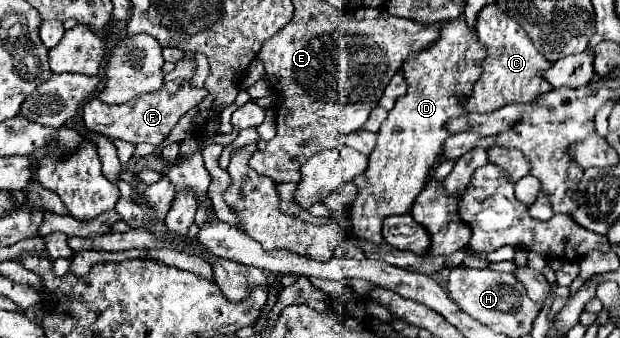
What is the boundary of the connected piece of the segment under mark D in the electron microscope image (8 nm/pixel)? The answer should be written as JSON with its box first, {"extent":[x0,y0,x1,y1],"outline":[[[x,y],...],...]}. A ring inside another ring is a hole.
{"extent":[351,16,485,244],"outline":[[[461,16],[443,26],[443,32],[435,44],[431,44],[427,50],[421,50],[409,56],[409,60],[403,64],[403,72],[409,84],[407,94],[401,96],[395,108],[389,112],[389,118],[383,122],[383,128],[377,132],[377,146],[369,156],[367,170],[361,176],[357,176],[353,182],[357,186],[357,196],[355,196],[355,202],[351,204],[351,236],[353,238],[373,242],[373,244],[383,244],[385,240],[381,234],[381,226],[383,226],[385,216],[411,212],[415,196],[423,190],[431,168],[441,158],[443,142],[449,138],[449,132],[445,128],[447,120],[453,116],[463,116],[465,112],[465,102],[473,90],[473,84],[483,72],[477,66],[477,62],[483,58],[485,58],[485,50],[479,44],[477,34],[467,28],[465,18]]]}

